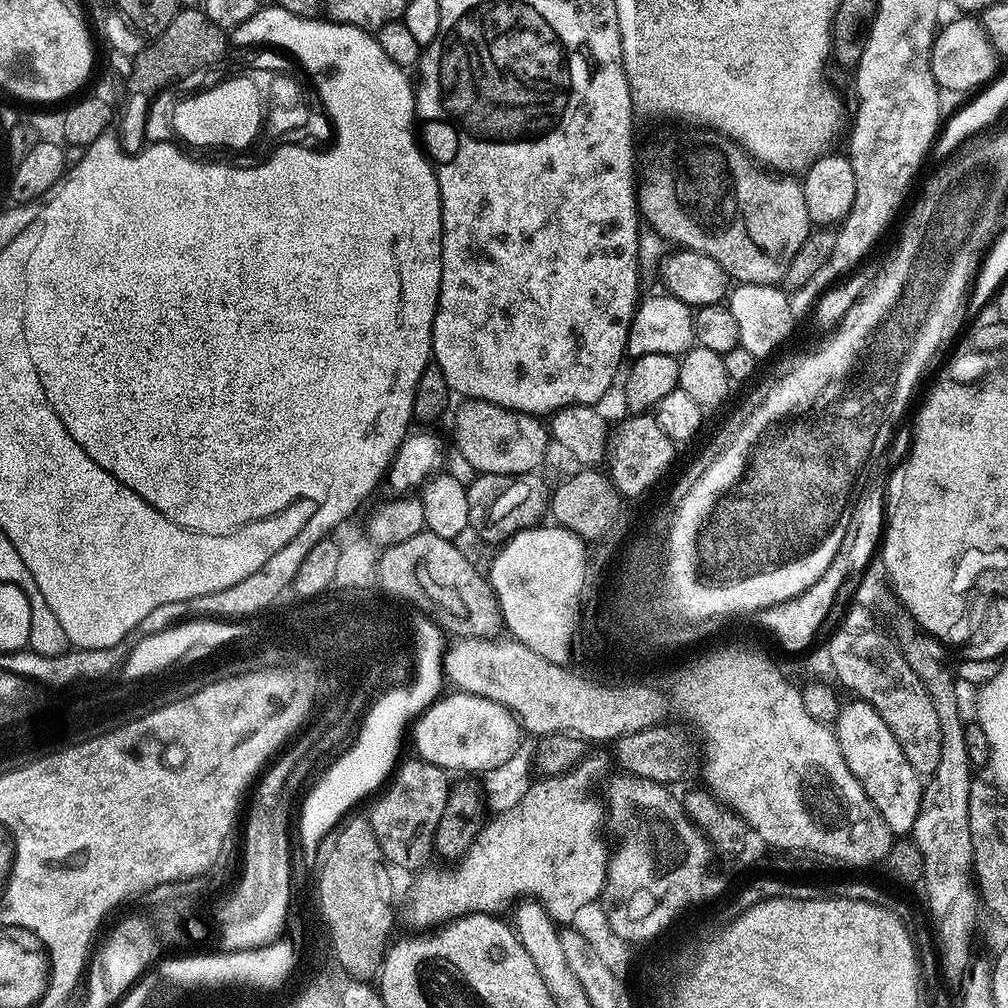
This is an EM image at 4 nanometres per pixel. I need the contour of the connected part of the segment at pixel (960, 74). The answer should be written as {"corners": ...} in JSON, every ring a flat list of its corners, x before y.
{"corners":[[958,16,958,19,944,25,933,37,931,72,935,82,943,91,969,92,988,84,997,73,999,59,996,49,989,42,984,25,974,16]]}

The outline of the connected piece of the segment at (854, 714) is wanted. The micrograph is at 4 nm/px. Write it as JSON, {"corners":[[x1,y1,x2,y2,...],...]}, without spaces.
{"corners":[[859,698,849,701,849,704,848,701,841,703,834,725,842,758,846,758,846,766,850,766,878,814,882,814,888,829,893,834,911,833,923,798,922,777,910,762,906,762,902,746,898,746,894,734,890,734,890,726,882,722,878,710]]}

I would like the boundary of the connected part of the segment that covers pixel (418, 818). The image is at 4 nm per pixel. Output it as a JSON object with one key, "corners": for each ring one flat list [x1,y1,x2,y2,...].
{"corners":[[419,758,411,759,404,760,395,769,386,787,375,797,376,805,370,815,382,854,386,854,389,862,402,870,420,870,429,863,428,855,433,855,436,843,438,818,442,818,450,787,450,776,445,769]]}

